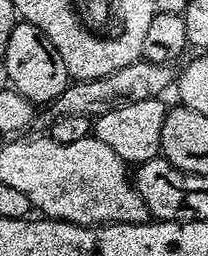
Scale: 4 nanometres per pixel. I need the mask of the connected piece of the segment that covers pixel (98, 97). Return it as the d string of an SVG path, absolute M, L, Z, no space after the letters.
M139 59L135 62L131 62L131 66L123 66L123 70L115 70L115 74L107 74L103 78L91 78L90 80L73 80L72 83L70 83L69 88L67 90L63 90L63 94L59 94L59 98L55 98L52 104L48 105L47 110L41 110L36 113L36 127L41 127L41 130L48 129L49 125L61 116L88 116L90 118L96 118L98 116L102 116L103 114L107 114L111 110L115 110L119 106L127 106L131 102L139 102L140 100L156 100L158 98L164 97L164 92L167 91L168 88L170 91L171 85L174 83L175 80L175 72L172 72L173 70L174 69L167 64L156 64L155 62L151 62L150 60Z

